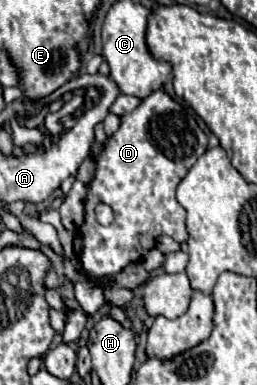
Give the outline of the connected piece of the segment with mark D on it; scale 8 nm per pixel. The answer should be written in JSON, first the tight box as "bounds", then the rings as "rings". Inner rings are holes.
{"bounds":[78,89,208,277],"rings":[[[156,89],[146,99],[142,99],[142,103],[132,113],[122,117],[120,129],[112,137],[108,137],[104,151],[96,159],[96,173],[88,185],[88,197],[86,197],[86,221],[78,227],[84,241],[80,263],[88,275],[102,277],[102,275],[120,273],[128,263],[140,261],[154,247],[160,235],[170,235],[178,243],[188,239],[188,231],[184,223],[186,213],[182,205],[176,201],[174,191],[182,181],[182,177],[188,173],[188,169],[206,151],[206,147],[208,147],[208,137],[198,127],[194,113],[182,107],[178,101],[174,101],[164,89]],[[96,203],[106,203],[112,207],[114,221],[108,227],[96,221],[96,211],[94,211]]]}

